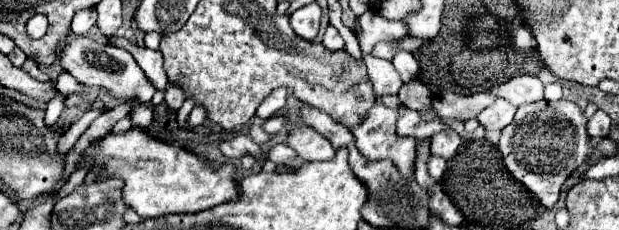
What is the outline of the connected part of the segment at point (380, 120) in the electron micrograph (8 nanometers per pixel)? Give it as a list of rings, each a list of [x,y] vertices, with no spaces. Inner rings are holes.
[[[376,103],[360,125],[350,131],[356,137],[356,147],[362,155],[372,161],[390,159],[398,165],[402,175],[412,175],[412,163],[416,159],[416,141],[410,137],[396,135],[398,109],[388,109]]]

